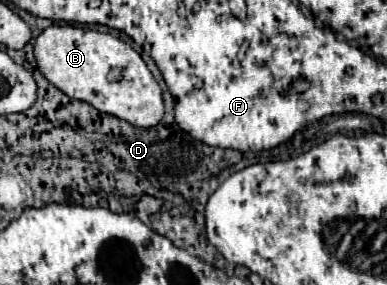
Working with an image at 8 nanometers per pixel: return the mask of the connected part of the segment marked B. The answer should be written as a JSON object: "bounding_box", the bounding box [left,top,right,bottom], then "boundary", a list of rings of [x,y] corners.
{"bounding_box":[35,25,165,127],"boundary":[[[73,25],[47,27],[35,39],[35,59],[49,83],[73,99],[91,103],[101,113],[115,115],[135,127],[155,127],[163,119],[165,107],[159,83],[141,55],[111,33]]]}

